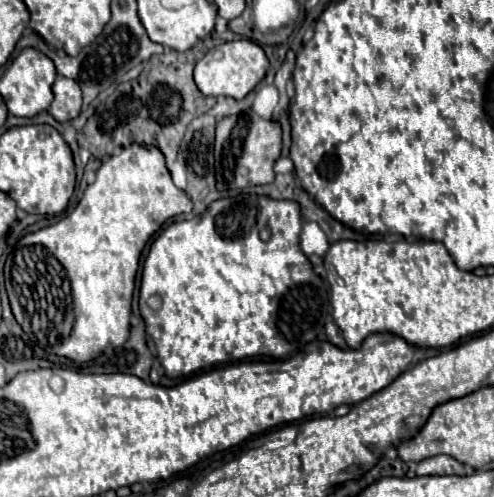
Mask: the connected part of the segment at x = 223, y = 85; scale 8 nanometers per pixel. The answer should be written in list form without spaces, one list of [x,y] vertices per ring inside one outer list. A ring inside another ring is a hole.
[[[235,40],[225,42],[221,46],[215,46],[209,50],[195,66],[195,84],[205,96],[229,96],[235,100],[243,100],[265,76],[269,68],[269,60],[263,52],[263,48],[251,40]]]

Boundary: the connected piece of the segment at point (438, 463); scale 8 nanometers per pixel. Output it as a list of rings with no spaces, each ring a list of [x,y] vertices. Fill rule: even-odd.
[[[433,456],[417,464],[417,476],[441,476],[441,474],[467,474],[467,468],[451,456]]]

